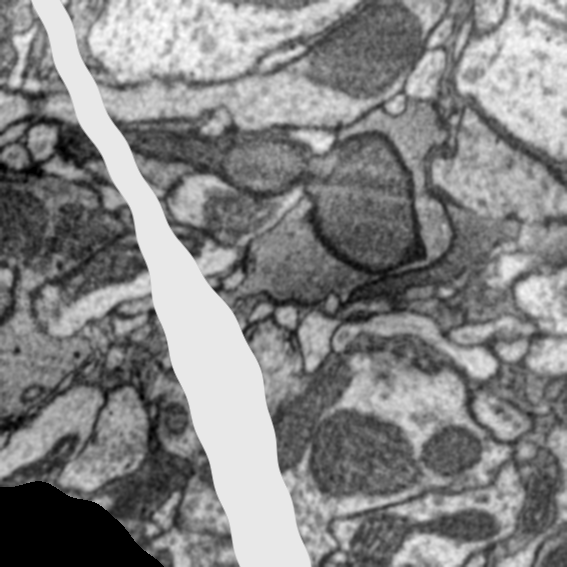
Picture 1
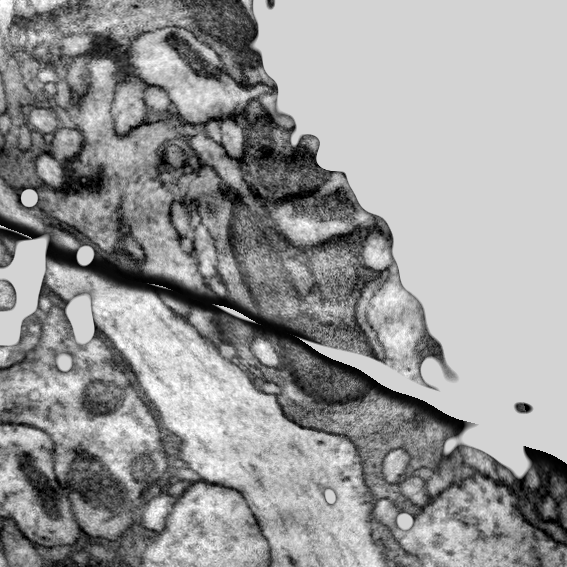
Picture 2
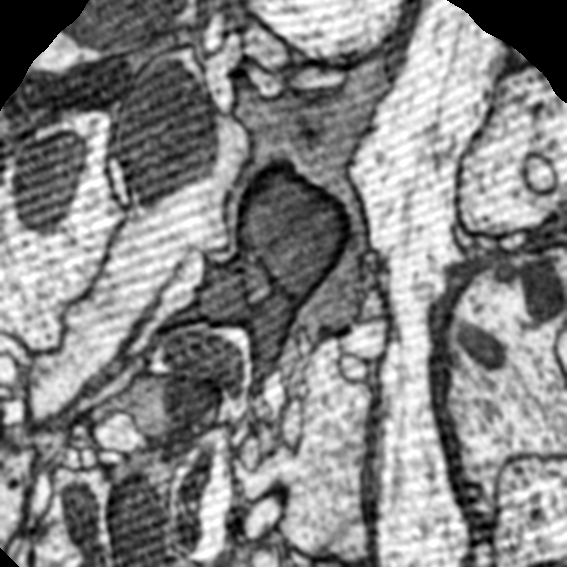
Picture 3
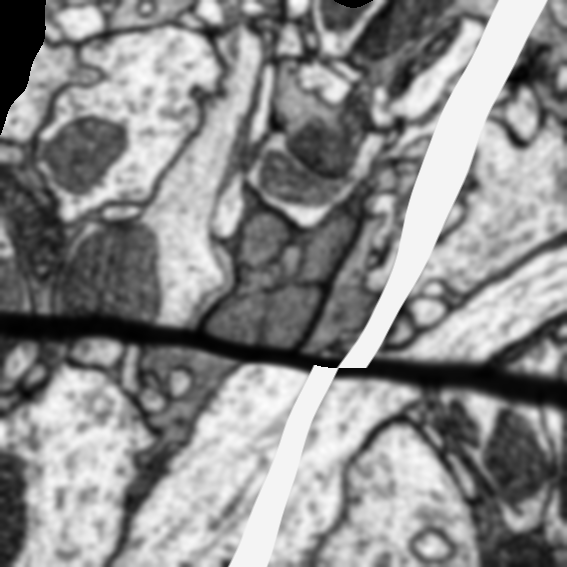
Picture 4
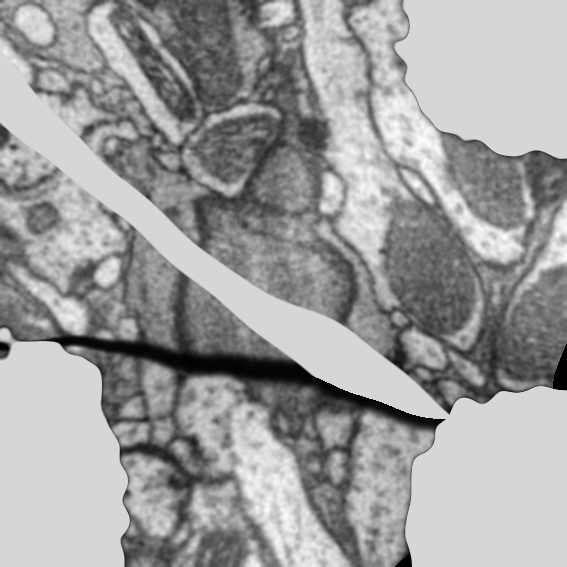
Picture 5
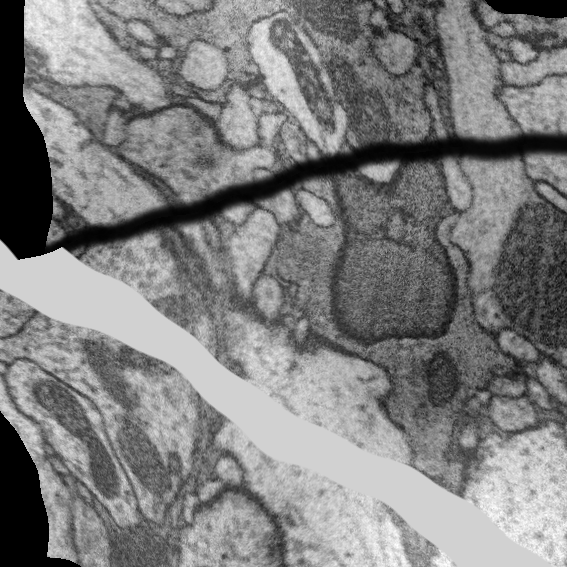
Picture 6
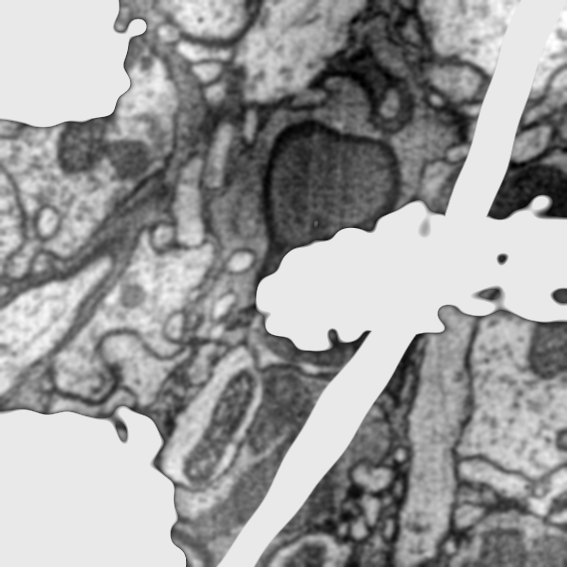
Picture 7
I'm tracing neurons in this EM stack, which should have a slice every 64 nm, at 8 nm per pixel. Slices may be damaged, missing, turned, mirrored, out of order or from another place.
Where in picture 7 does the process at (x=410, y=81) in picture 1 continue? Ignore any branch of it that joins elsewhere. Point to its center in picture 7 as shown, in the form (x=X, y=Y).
(x=526, y=146)

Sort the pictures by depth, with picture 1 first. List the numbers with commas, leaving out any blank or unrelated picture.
1, 5, 7, 6, 3, 4, 2

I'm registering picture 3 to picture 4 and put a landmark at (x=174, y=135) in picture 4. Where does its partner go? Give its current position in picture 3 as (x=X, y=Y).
(x=83, y=272)

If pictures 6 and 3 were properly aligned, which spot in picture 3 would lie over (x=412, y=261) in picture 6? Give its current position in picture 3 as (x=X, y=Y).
(x=266, y=247)

